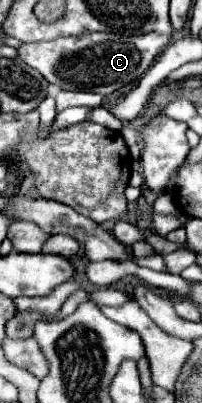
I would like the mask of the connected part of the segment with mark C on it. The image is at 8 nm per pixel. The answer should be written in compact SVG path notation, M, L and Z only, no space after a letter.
M97 32L85 34L81 38L57 38L51 42L23 44L19 48L19 58L25 60L37 72L41 72L47 82L57 84L63 90L85 90L109 96L131 84L135 78L141 80L141 76L149 70L149 66L165 50L165 46L169 46L171 40L173 36L157 32L127 38Z

